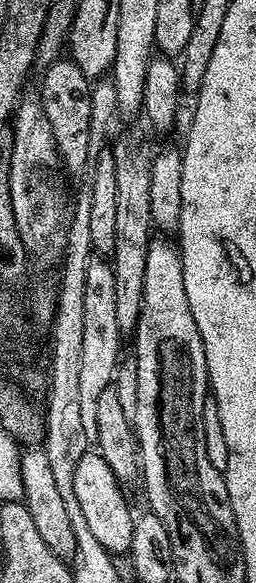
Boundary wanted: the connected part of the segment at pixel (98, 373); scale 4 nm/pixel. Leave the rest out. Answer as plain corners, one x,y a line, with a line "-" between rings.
94,258
86,266
86,290
82,294
82,299
86,315
82,325
82,359
78,391
82,427
86,430
86,438
92,442
98,434
98,425
96,425
98,397
102,394
102,390
112,386
116,366
122,359
122,353
120,353
122,333
118,330
118,320
115,317
114,274
112,265
107,259

